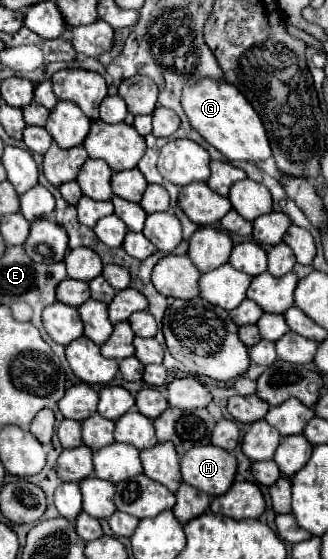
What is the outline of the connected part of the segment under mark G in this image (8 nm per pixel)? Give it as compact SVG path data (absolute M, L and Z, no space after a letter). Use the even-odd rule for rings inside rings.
M200 80L198 84L184 88L182 106L192 128L198 130L204 140L220 150L228 160L264 162L272 156L260 116L232 84L226 84L224 80Z

